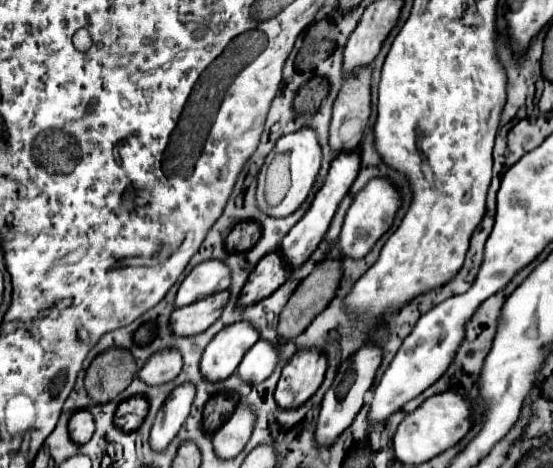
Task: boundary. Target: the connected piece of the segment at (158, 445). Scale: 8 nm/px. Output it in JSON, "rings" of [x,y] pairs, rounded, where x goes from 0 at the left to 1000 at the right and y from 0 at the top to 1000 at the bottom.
{"rings":[[[327,821],[327,825],[320,825],[320,833],[309,838],[309,846],[298,855],[295,872],[288,876],[288,885],[277,902],[273,932],[269,932],[273,962],[280,962],[280,966],[302,962],[302,953],[324,927],[331,902],[342,889],[349,846],[353,846],[349,821]]]}

